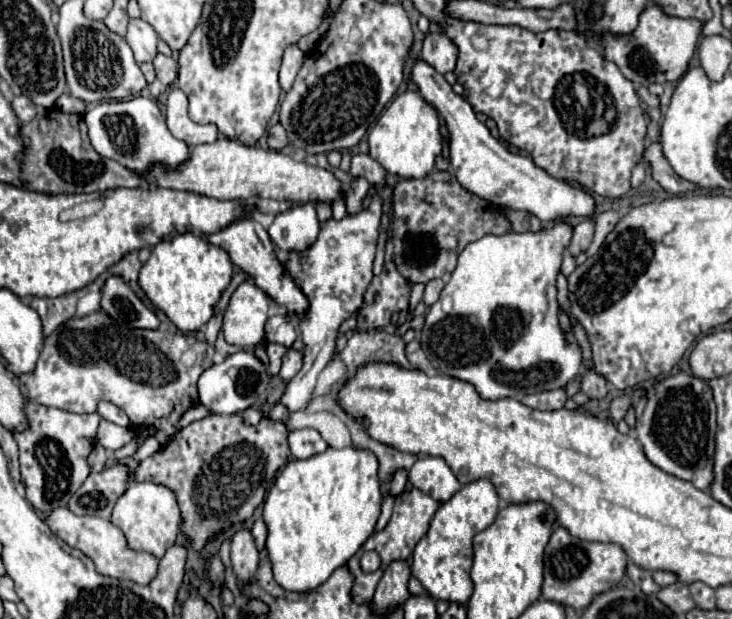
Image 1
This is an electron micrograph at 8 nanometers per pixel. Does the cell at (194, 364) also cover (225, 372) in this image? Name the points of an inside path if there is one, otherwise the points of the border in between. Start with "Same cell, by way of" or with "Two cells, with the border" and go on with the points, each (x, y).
Two cells, with the border (197, 402), (199, 378), (201, 377), (201, 374), (205, 372), (206, 369), (211, 368), (211, 366), (214, 366), (214, 364)

